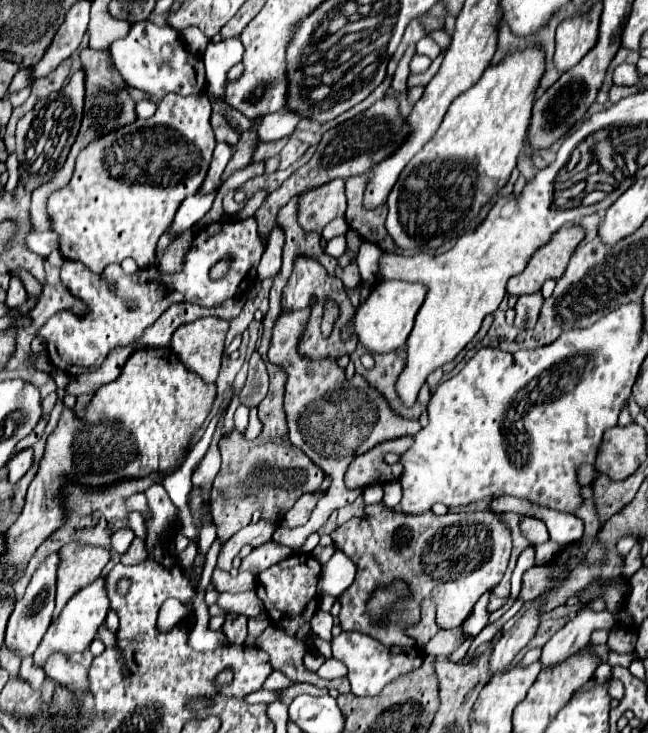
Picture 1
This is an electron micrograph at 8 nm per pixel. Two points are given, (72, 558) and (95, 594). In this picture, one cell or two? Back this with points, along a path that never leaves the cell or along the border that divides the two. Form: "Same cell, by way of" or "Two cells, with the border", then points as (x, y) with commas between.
Two cells, with the border (53, 619), (58, 618), (64, 606), (66, 606), (70, 598), (74, 597), (74, 594), (77, 594), (80, 590), (83, 590), (86, 586), (102, 577)

